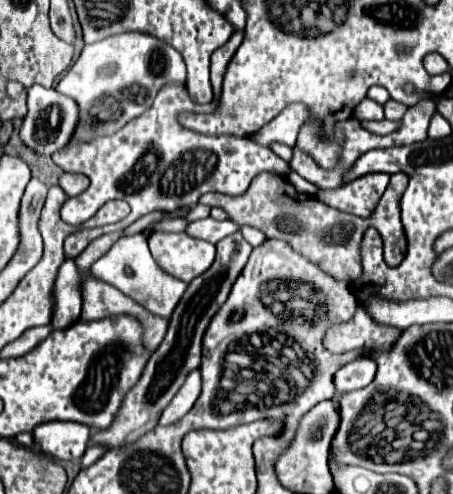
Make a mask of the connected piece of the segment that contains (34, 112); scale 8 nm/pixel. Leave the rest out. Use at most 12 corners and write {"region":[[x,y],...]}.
{"region":[[28,89],[20,141],[52,155],[74,133],[78,107],[56,89]]}

